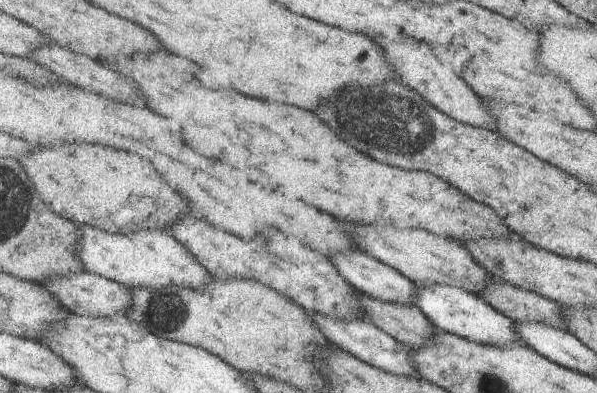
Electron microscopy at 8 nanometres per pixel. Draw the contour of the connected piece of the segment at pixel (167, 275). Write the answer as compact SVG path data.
M83 225L84 241L80 258L88 272L123 283L128 288L161 290L168 286L202 289L214 281L212 273L200 264L196 255L188 251L176 237L164 231L138 231L138 233L113 234L89 225Z

